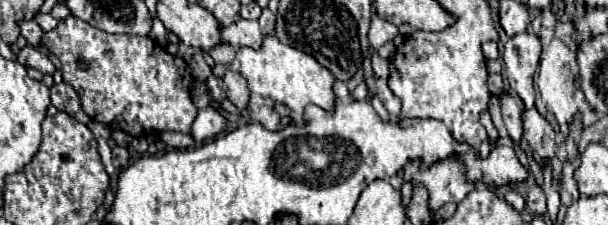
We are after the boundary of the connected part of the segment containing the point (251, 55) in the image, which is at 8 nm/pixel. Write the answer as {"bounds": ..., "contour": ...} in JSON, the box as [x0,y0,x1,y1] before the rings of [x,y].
{"bounds":[236,36,336,132],"contour":[[[266,36],[260,50],[240,48],[236,54],[236,70],[248,80],[248,86],[252,92],[250,104],[248,104],[250,118],[260,122],[264,128],[272,132],[282,130],[280,120],[284,116],[288,116],[292,124],[304,126],[302,116],[308,104],[316,104],[326,112],[334,110],[336,76],[326,66],[322,66],[316,58],[278,42],[276,36]]]}

